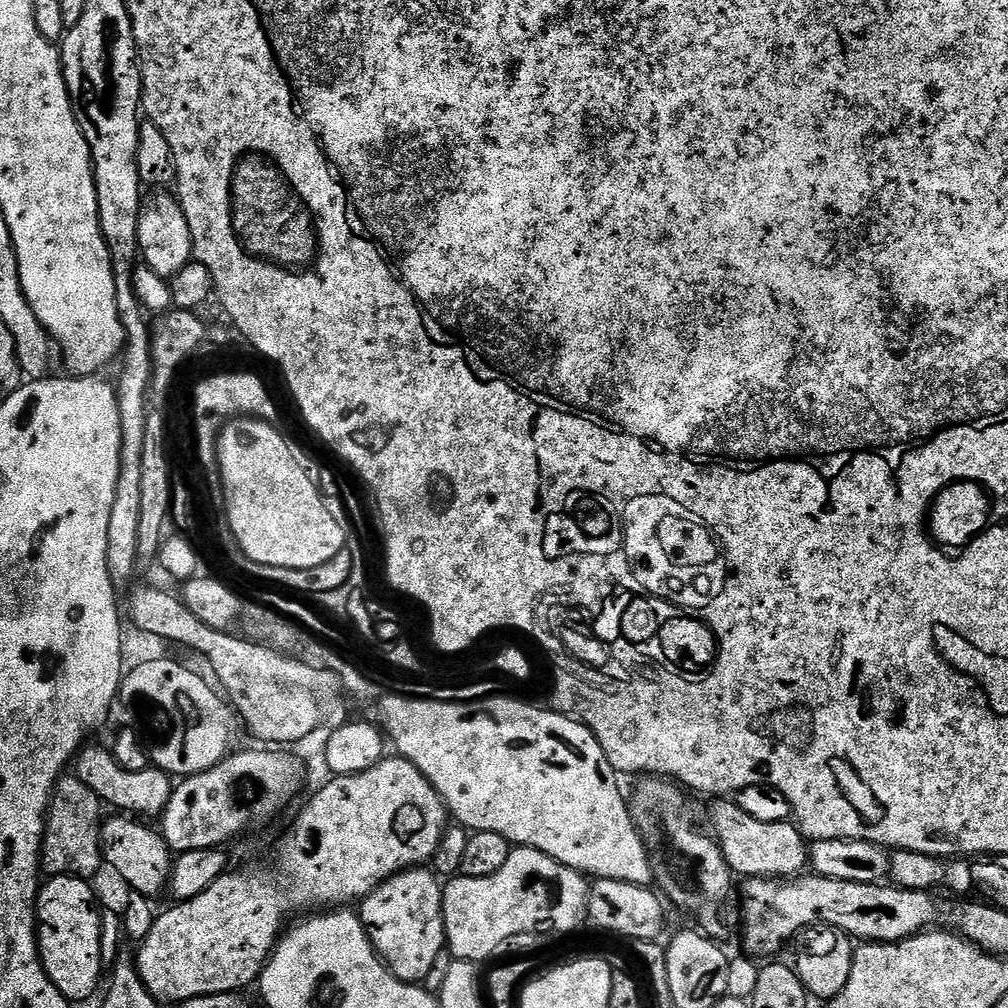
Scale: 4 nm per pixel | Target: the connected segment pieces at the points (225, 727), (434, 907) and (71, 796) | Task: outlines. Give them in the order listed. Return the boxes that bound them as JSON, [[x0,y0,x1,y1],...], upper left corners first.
[[122,658,233,777],[358,867,445,985],[40,774,106,878]]

